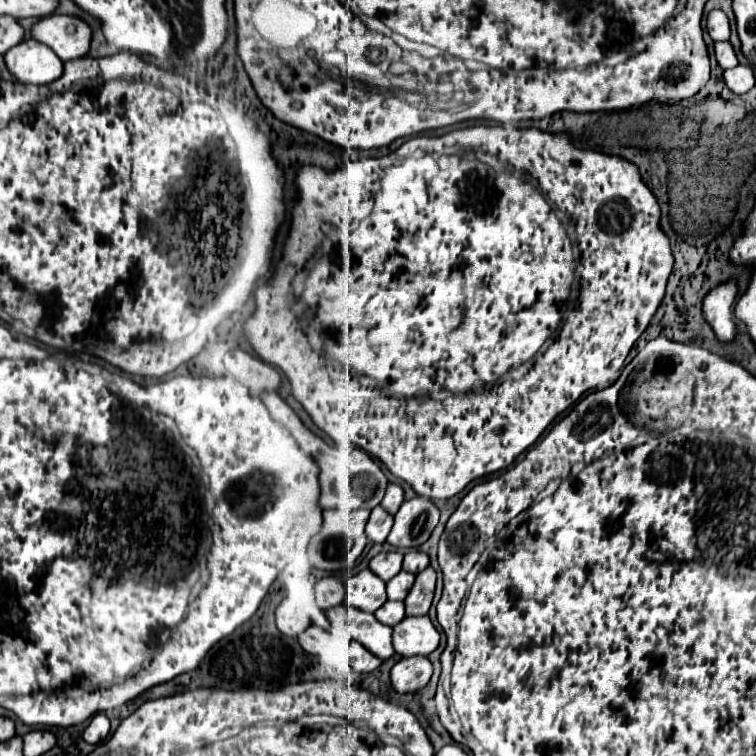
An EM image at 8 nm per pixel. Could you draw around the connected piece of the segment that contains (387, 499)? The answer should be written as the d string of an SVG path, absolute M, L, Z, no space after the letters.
M390 483L388 485L388 489L386 489L386 495L384 495L384 499L382 499L382 509L386 511L386 513L390 513L390 515L394 515L396 511L398 511L398 507L402 505L402 497L404 497L404 491L402 491L402 487L400 485L394 485L394 483Z

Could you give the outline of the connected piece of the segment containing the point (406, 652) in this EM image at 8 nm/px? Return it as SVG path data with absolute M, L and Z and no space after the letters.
M428 615L424 617L404 617L392 635L392 643L396 653L402 657L412 655L430 655L438 647L440 635Z

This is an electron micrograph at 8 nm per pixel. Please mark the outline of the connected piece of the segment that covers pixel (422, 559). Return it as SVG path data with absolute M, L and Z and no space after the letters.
M408 551L406 555L404 555L404 571L408 571L408 573L420 573L420 571L424 571L428 567L428 555L426 553L422 553L422 551Z

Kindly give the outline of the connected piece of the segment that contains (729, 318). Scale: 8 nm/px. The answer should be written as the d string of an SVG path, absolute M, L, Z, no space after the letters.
M728 279L712 287L702 301L702 315L706 323L712 327L716 339L722 343L732 343L736 337L736 323L734 323L736 297L738 297L738 283L736 279Z

